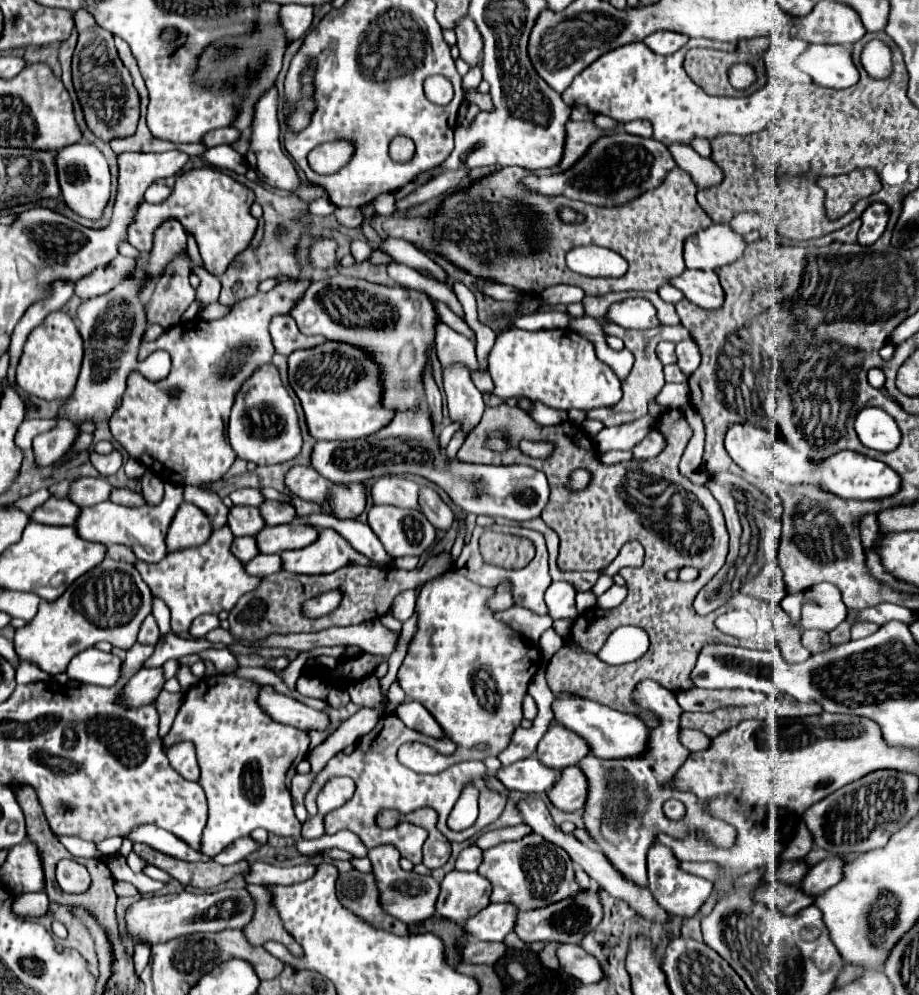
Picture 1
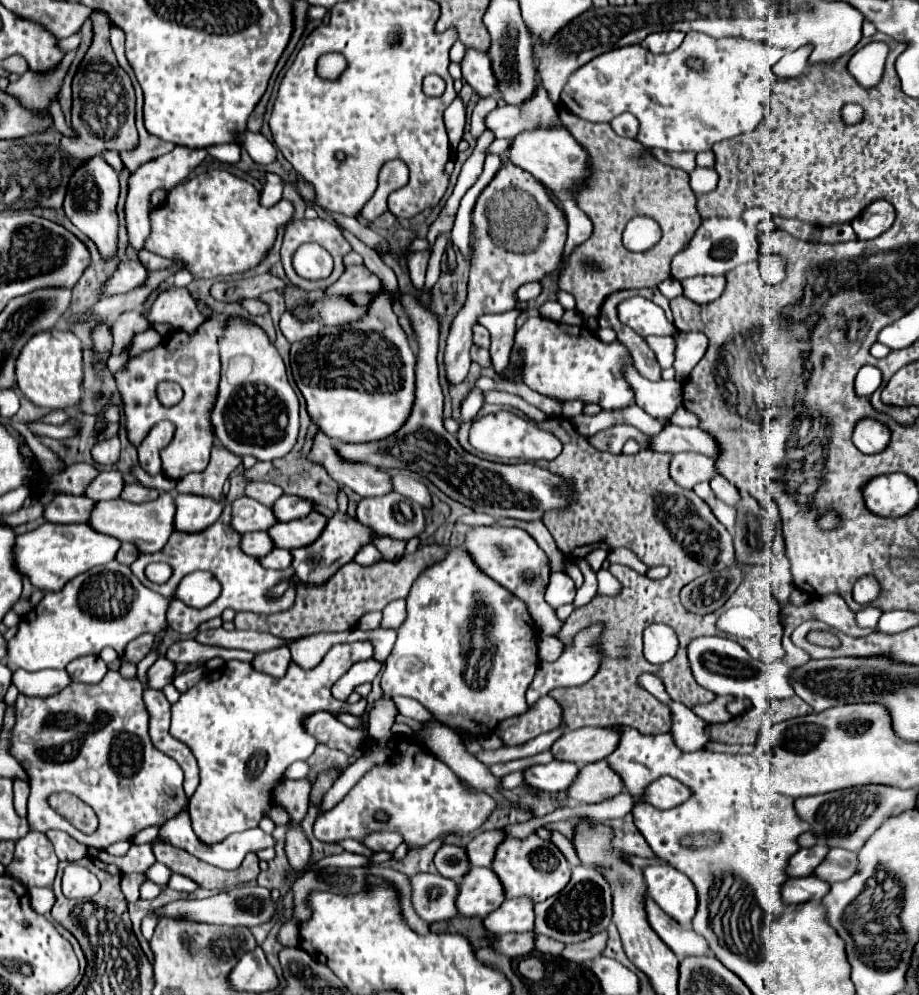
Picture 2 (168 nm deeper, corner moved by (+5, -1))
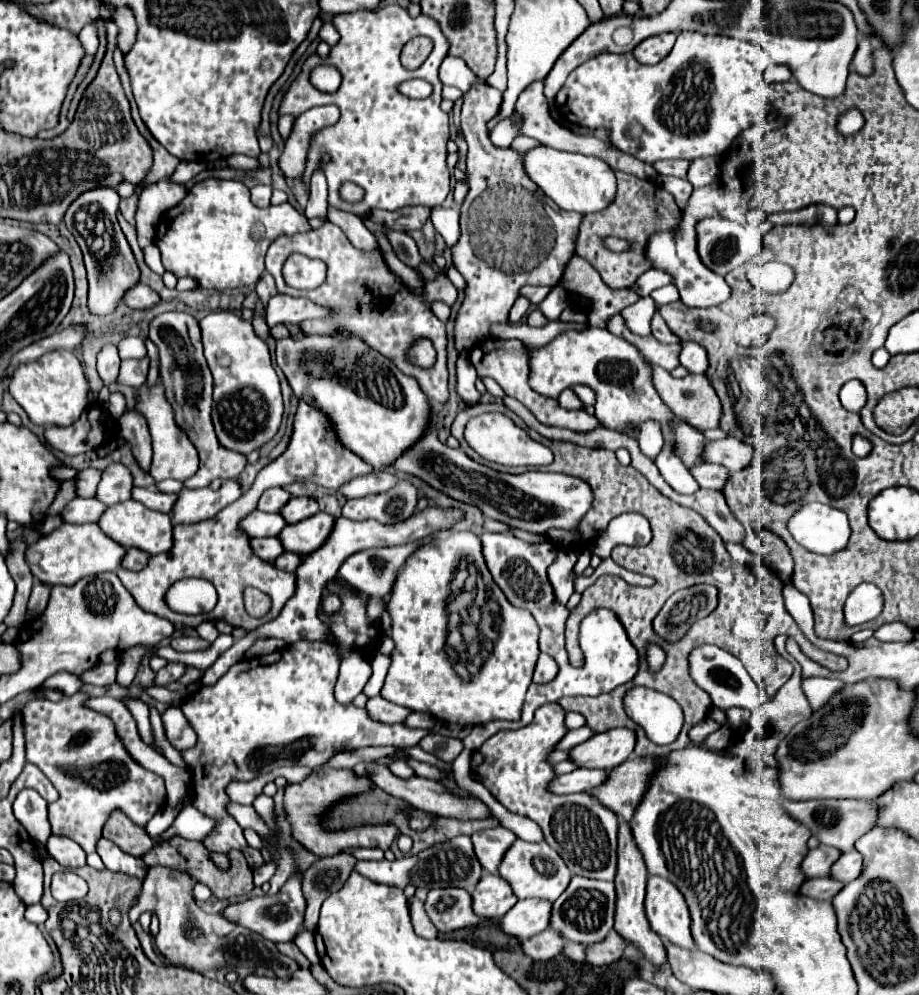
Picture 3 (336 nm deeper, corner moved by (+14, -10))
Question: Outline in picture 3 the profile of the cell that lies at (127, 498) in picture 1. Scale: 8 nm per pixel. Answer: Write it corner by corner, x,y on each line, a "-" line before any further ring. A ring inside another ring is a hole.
134,487
132,489
132,499
140,501
148,509
154,509
154,511
160,511
160,513
170,513
172,505
176,501
176,495
166,495
166,493
158,493
158,491
152,491
152,489

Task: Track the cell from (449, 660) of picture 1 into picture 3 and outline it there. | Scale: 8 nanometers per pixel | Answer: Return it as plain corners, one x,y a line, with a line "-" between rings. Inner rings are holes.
462,531
450,533
448,537
438,537
434,543
424,545
410,555
394,583
388,613
392,617
390,635
394,639
394,651
390,655
392,663
380,691
384,699
412,711
430,713
442,723
482,725
494,719
520,719
524,695
532,683
534,665
540,653
538,625
530,611
508,603
500,587
488,577
480,551
480,539
474,533
-
476,639
482,639
482,649
474,647

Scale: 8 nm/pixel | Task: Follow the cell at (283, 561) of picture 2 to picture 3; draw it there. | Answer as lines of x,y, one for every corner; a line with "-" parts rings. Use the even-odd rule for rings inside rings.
282,553
274,563
282,571
296,571
296,567
300,565
300,555
296,555
296,553

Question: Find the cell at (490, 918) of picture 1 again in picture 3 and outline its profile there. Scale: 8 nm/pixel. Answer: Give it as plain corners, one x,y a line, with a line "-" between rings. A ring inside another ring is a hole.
524,899
518,901
504,917
500,917
500,929
516,937
518,941
524,941
544,929
548,929
548,919
550,919
550,901
540,901
540,899

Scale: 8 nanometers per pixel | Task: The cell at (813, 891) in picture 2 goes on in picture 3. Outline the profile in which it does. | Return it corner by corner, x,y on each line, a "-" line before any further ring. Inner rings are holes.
822,877
822,879
804,881
804,885
800,887
800,893
804,897
812,897
818,901
830,901
842,887
844,887
844,883
840,883
832,877

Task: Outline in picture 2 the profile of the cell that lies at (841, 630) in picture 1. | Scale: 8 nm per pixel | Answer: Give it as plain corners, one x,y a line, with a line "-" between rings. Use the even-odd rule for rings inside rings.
867,606
861,612
857,612
857,624
861,624
861,628
875,630
877,628
877,622
879,622
879,616
881,616
881,610

